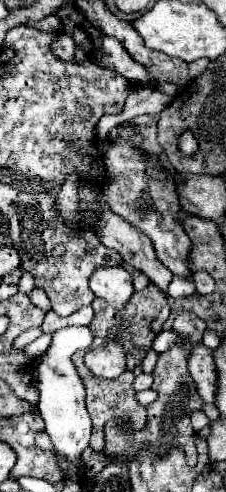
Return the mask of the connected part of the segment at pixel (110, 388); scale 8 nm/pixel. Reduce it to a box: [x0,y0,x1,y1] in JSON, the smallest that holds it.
[73,350,147,450]

